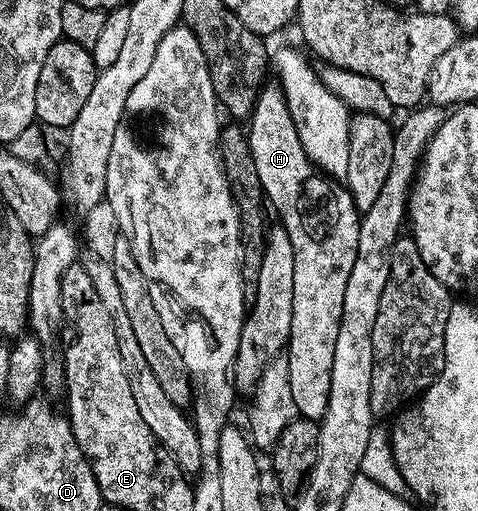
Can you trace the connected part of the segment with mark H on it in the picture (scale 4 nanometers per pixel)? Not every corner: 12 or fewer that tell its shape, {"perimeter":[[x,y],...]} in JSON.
{"perimeter":[[278,84],[247,142],[293,243],[295,412],[329,407],[361,214],[305,155]]}

